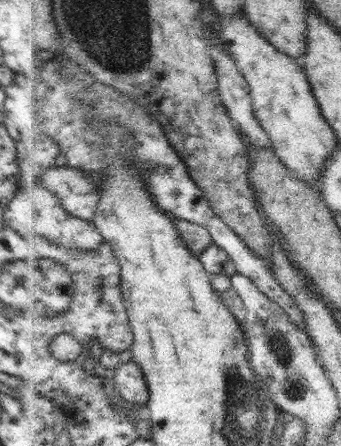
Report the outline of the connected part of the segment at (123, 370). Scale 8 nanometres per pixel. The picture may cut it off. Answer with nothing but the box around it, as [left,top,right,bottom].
[115,359,152,405]

